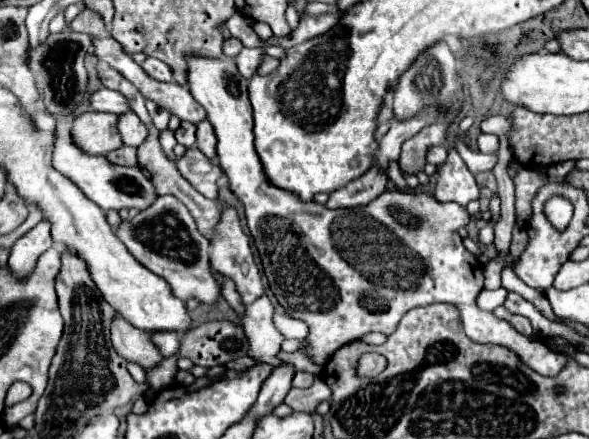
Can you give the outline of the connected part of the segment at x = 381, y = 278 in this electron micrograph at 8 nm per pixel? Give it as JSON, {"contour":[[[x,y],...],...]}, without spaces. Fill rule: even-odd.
{"contour":[[[190,57],[188,67],[188,83],[194,99],[206,109],[208,121],[216,133],[216,153],[224,175],[230,181],[230,191],[244,205],[246,221],[250,233],[254,237],[256,249],[260,253],[264,273],[268,277],[270,289],[276,295],[278,303],[290,313],[294,319],[300,319],[308,325],[306,355],[314,365],[326,365],[330,355],[346,343],[362,339],[368,333],[384,333],[390,335],[402,315],[414,307],[426,307],[432,303],[448,303],[458,309],[460,321],[464,325],[464,333],[476,343],[496,343],[508,349],[514,349],[516,355],[530,365],[534,371],[554,377],[562,371],[566,357],[550,351],[538,337],[524,337],[518,333],[508,321],[494,317],[492,313],[480,311],[476,307],[476,295],[484,287],[484,267],[482,263],[464,249],[462,237],[458,229],[470,223],[470,213],[466,207],[458,203],[438,203],[434,197],[422,191],[408,193],[382,193],[378,199],[370,201],[366,207],[354,209],[328,209],[320,203],[304,203],[292,191],[284,191],[268,181],[262,171],[262,163],[258,153],[254,151],[254,135],[252,135],[252,111],[246,91],[246,79],[238,75],[234,67],[234,59],[206,59],[206,57]],[[392,211],[408,211],[418,219],[418,227],[402,225]]]}

